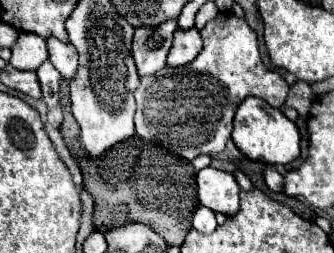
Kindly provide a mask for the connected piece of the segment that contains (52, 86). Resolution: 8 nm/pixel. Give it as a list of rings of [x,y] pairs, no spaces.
[[[50,62],[42,64],[42,66],[38,68],[36,74],[38,74],[40,86],[42,86],[42,98],[44,98],[46,106],[48,106],[48,110],[50,110],[50,108],[54,108],[54,106],[58,104],[58,84],[60,84],[60,74],[58,74],[58,70],[56,70]]]

